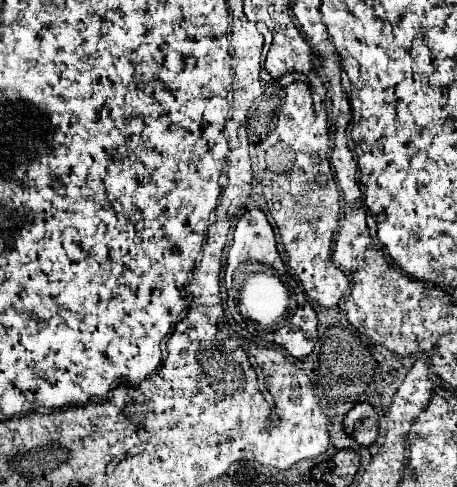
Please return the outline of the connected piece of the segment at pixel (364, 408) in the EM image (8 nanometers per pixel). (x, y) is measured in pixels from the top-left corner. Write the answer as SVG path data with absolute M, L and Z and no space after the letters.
M369 403L355 405L343 419L347 433L359 445L371 445L379 435L379 415Z

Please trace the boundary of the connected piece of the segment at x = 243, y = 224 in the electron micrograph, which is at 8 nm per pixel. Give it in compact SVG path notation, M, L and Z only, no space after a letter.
M253 207L239 219L233 241L237 241L237 245L231 245L231 249L237 249L237 257L253 257L253 261L269 263L278 272L286 273L275 247L273 229L261 209Z

